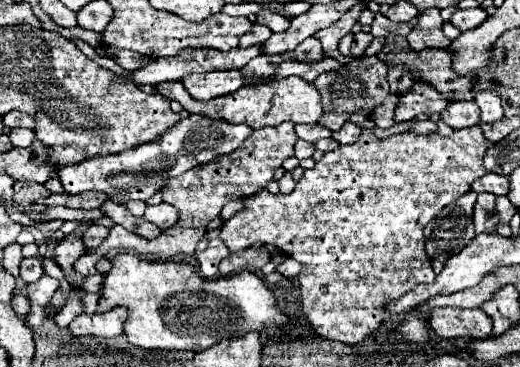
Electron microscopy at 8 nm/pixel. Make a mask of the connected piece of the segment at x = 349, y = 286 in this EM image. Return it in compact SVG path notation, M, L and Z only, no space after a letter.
M474 125L474 127L468 127L468 129L458 129L454 131L450 137L442 137L438 133L432 133L432 135L414 135L410 131L406 133L398 133L398 135L390 135L386 139L376 139L372 135L372 129L362 129L360 137L356 143L352 145L342 145L338 147L336 151L330 151L326 153L318 163L316 167L312 169L306 169L304 171L304 177L296 183L296 189L288 195L282 195L282 193L270 193L268 189L260 189L256 191L254 195L250 195L246 201L244 201L244 209L240 209L232 219L224 221L222 227L220 227L220 239L226 243L228 251L242 251L250 245L256 245L256 243L266 243L266 245L274 245L278 247L280 251L284 251L286 255L294 257L296 261L304 263L304 269L302 273L298 275L300 279L300 301L302 301L302 311L306 313L310 325L316 329L316 333L320 333L322 337L326 339L332 339L332 341L340 341L340 343L348 343L348 345L356 345L360 343L366 335L370 335L372 331L376 331L380 327L380 323L386 319L384 315L384 305L390 303L390 301L396 301L400 299L404 293L408 293L410 289L414 289L418 283L430 283L436 273L432 271L430 267L430 257L426 255L424 251L424 227L430 219L434 219L444 205L456 201L460 195L468 193L470 191L470 185L482 177L486 173L484 165L482 165L482 159L484 159L484 153L486 149L490 147L492 143L488 143L488 139L484 139L484 135L480 135L480 127Z

